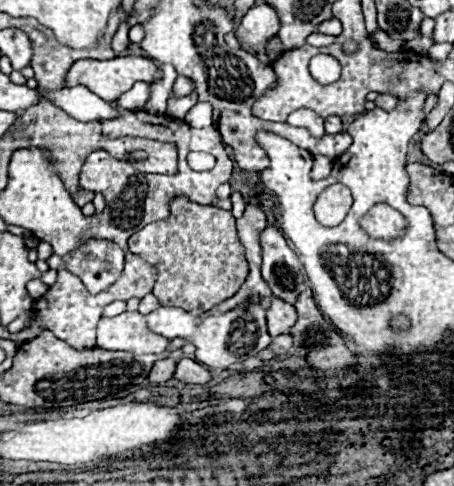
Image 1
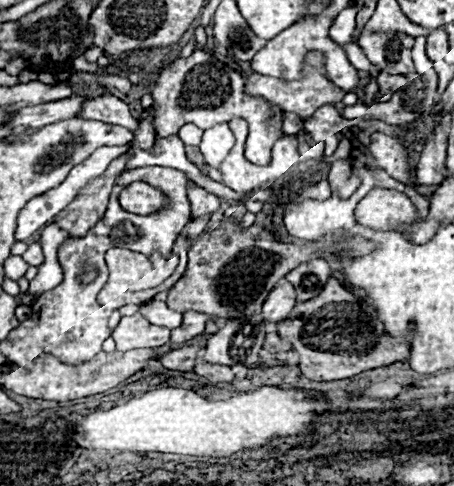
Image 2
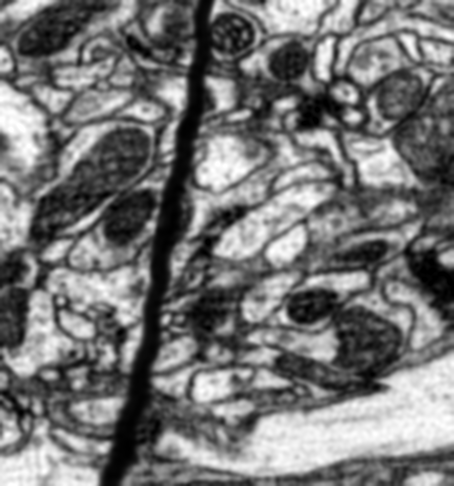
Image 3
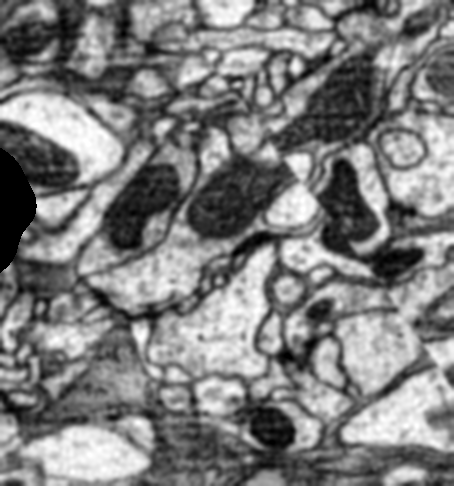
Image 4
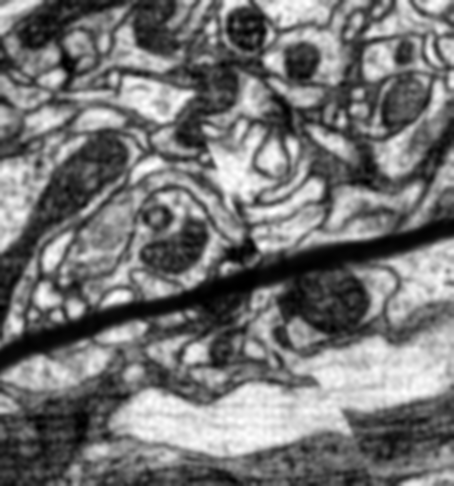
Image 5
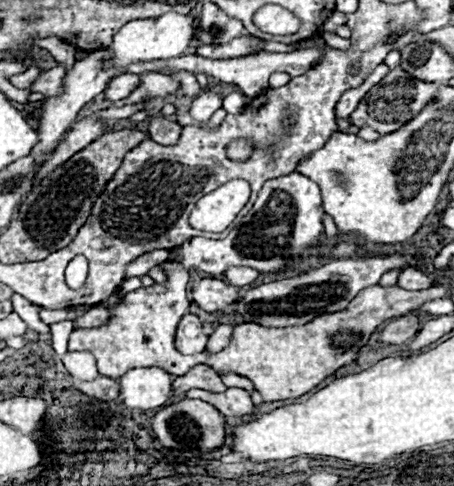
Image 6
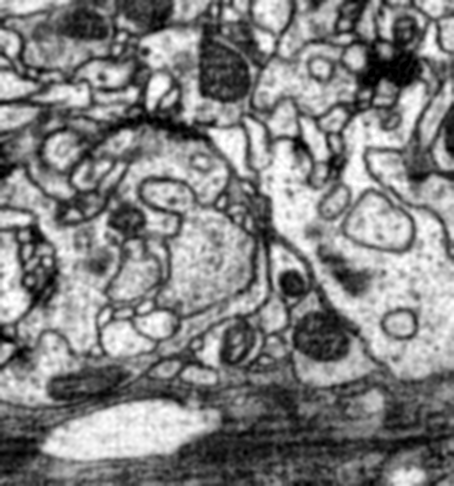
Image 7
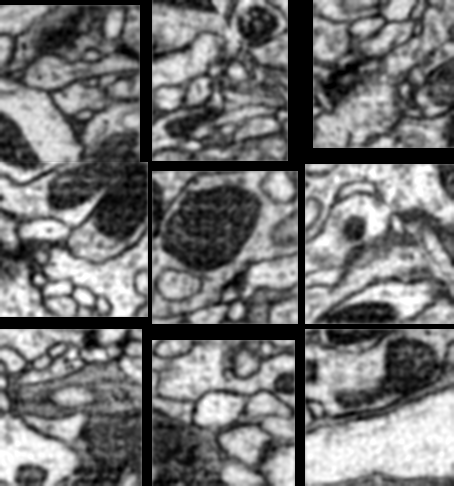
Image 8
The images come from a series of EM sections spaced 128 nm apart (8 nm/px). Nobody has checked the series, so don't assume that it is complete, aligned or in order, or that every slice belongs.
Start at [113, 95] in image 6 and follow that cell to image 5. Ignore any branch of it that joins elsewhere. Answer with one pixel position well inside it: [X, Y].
[99, 118]

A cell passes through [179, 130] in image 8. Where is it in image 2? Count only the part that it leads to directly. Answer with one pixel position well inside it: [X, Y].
[198, 89]

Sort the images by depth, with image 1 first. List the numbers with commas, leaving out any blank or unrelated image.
1, 7, 2, 5, 3, 8, 6, 4

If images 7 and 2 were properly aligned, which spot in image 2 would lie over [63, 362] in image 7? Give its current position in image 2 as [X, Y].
[75, 354]

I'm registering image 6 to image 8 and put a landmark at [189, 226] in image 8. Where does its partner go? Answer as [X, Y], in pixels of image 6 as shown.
[120, 208]

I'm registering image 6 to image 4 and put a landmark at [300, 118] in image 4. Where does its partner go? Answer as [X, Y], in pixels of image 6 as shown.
[240, 143]

